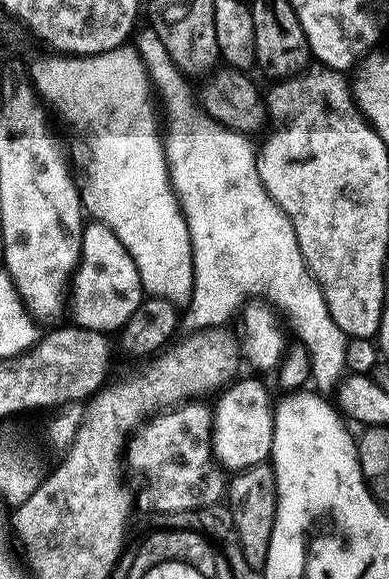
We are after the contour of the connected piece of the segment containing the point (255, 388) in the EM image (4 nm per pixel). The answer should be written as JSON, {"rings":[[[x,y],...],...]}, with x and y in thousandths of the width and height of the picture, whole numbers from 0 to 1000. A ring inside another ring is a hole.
{"rings":[[[622,653],[596,658],[560,682],[563,696],[548,701],[542,775],[555,800],[584,815],[638,812],[643,805],[686,798],[697,789],[697,762],[707,737],[702,687],[686,682],[684,670],[661,655]]]}

